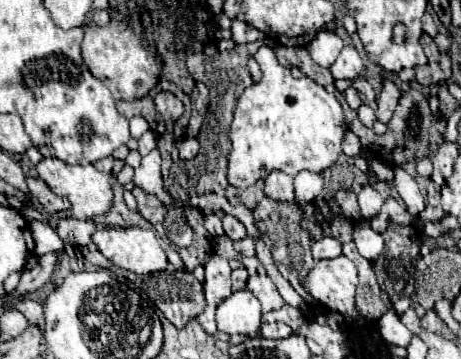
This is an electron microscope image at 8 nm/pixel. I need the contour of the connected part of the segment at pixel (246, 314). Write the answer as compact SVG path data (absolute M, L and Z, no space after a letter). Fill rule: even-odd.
M249 290L233 292L217 306L217 328L227 334L257 336L261 326L261 304Z

